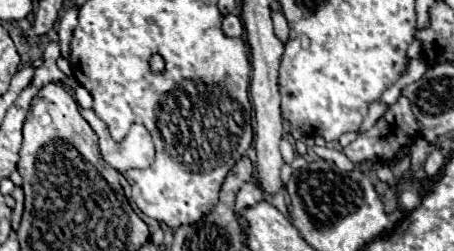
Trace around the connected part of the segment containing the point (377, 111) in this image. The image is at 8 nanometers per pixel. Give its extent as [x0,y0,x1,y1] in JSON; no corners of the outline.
[361,101,387,133]

